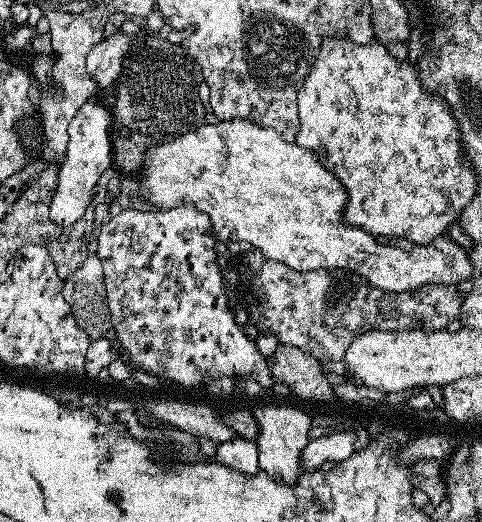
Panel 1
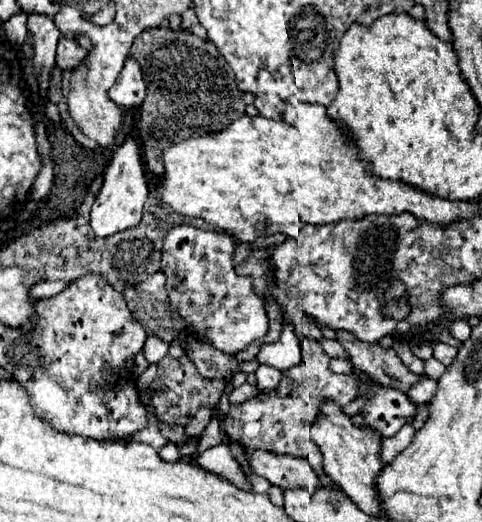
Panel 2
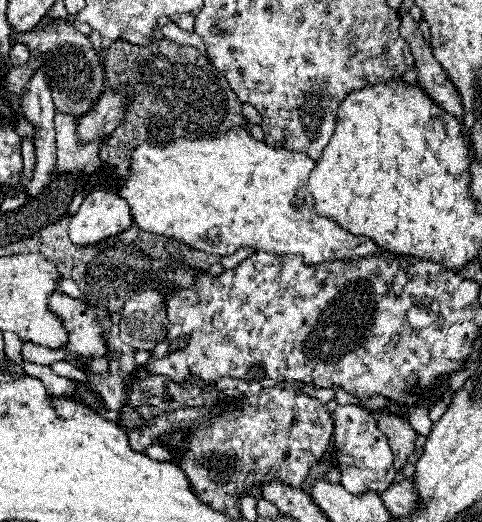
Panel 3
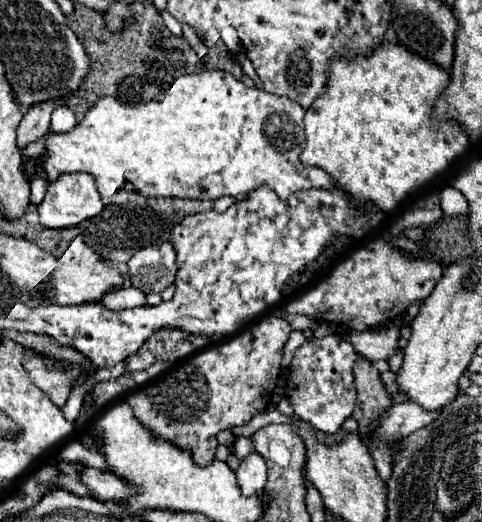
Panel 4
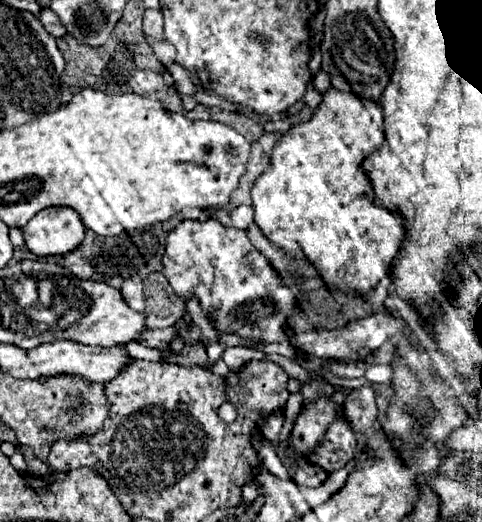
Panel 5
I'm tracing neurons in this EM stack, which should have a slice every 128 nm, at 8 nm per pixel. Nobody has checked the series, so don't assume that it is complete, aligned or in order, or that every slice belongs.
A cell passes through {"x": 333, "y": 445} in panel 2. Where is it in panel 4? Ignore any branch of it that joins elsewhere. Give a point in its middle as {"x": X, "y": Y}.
{"x": 349, "y": 485}

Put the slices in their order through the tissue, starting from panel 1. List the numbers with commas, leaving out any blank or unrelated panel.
1, 2, 3, 4, 5

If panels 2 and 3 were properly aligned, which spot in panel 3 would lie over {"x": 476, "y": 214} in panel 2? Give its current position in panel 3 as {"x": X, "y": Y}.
{"x": 461, "y": 274}

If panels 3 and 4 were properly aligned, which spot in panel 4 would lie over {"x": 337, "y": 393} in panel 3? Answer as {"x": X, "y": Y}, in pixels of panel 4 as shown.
{"x": 294, "y": 313}

